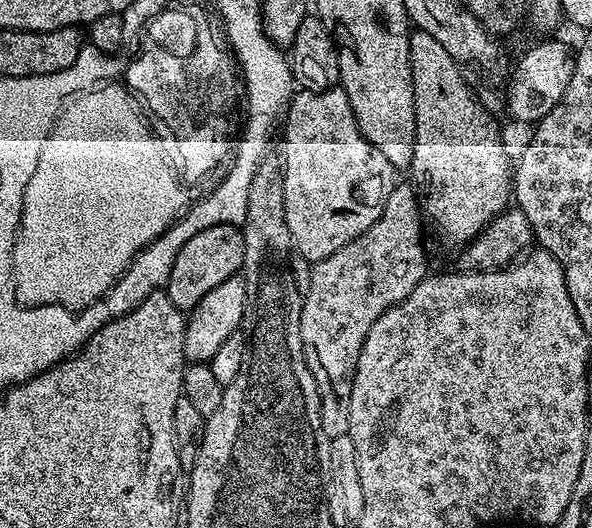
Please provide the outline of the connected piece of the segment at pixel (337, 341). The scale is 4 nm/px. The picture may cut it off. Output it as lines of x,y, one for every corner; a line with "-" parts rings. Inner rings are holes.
395,185
388,197
388,201
384,205
384,209
380,213
380,217
372,226
364,229
364,233
360,233
360,237
348,241
348,245
336,249
336,253
332,253
332,257
324,257
319,263
313,264
310,268
310,288
306,290
306,300
302,306
300,337
302,338
302,348
304,349
306,364
318,386
318,398
322,401
322,428
331,440
347,434
350,425
350,390
352,389
352,381
354,380
354,365
362,348
362,335
360,334
360,327
358,331
358,318
361,315
367,315
367,320
373,321
378,319
389,307
394,306
394,304
400,301
404,301
404,297
408,297
408,293
412,293
412,289
416,289
416,285
421,279
427,278
426,251
422,248
422,223
424,227
424,216
420,210
420,199
416,194
415,188
410,185
407,185
407,187

